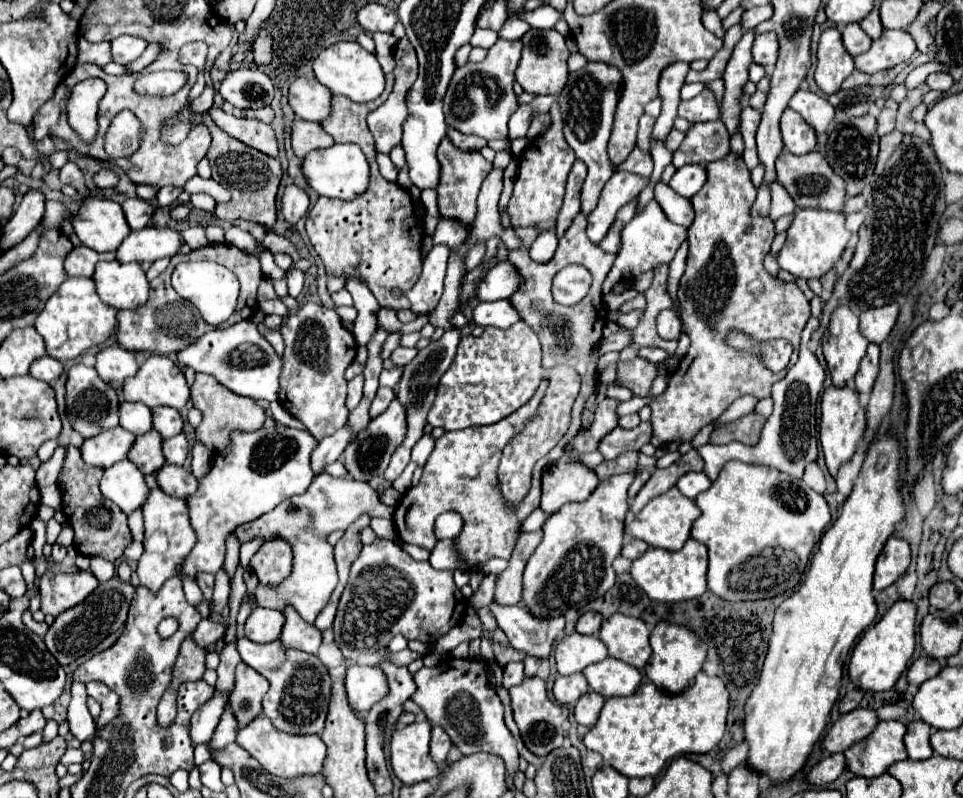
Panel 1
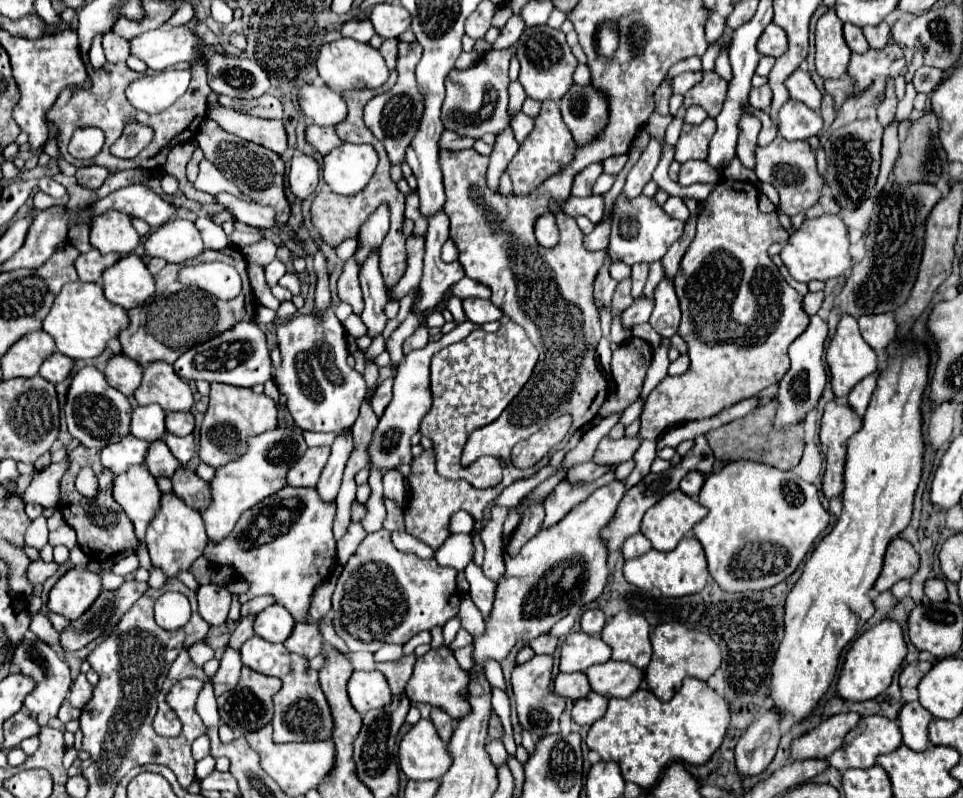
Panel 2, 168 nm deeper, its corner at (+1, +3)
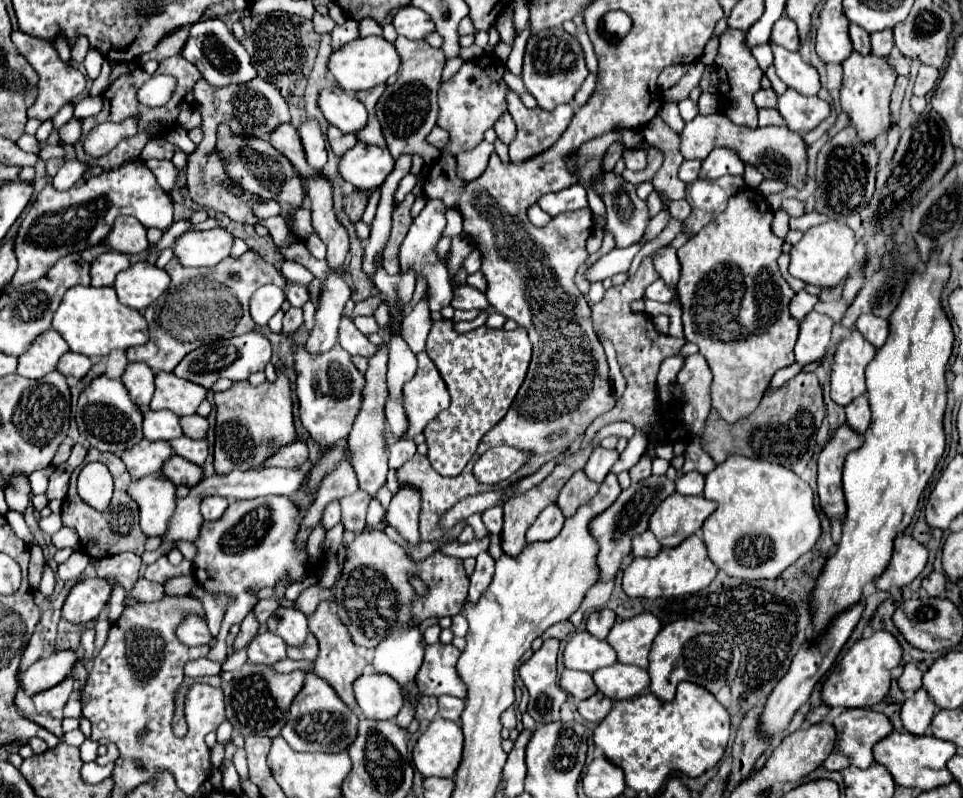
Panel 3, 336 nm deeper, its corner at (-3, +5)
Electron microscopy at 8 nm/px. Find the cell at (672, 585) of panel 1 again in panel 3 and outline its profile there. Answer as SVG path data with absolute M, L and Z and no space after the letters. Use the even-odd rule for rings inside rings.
M690 536L676 548L662 548L652 558L634 558L632 564L624 570L622 590L630 598L670 598L692 594L706 588L716 578L718 568L708 556L706 544L698 536Z

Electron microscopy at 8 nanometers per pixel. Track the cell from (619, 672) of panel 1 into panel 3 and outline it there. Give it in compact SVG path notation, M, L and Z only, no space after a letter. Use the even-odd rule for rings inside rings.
M620 662L596 670L594 682L602 694L626 694L626 700L642 694L644 688L650 686L646 670Z

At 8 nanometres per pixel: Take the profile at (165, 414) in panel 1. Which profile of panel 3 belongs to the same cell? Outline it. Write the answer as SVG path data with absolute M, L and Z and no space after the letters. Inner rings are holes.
M192 414L192 416L184 416L180 418L180 424L182 424L182 430L188 438L192 440L202 440L206 438L208 434L208 420L198 416L198 414Z

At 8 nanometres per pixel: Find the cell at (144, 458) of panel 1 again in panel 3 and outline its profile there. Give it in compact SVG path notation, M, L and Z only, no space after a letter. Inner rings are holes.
M172 456L172 458L164 464L162 474L164 474L170 482L174 482L176 486L184 484L184 486L188 486L188 488L194 488L194 486L200 484L200 480L202 480L202 468L196 466L196 464L192 464L192 462L188 462L188 460L184 460L184 458L180 458L180 456Z

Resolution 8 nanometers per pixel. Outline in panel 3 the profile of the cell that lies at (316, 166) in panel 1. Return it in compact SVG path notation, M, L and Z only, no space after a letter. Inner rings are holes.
M358 142L340 160L340 174L356 188L378 188L394 168L388 148Z

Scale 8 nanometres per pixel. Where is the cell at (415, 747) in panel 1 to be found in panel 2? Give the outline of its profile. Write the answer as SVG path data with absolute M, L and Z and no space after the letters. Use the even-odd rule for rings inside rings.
M430 720L416 722L398 746L400 770L410 780L438 780L450 766L446 744Z

